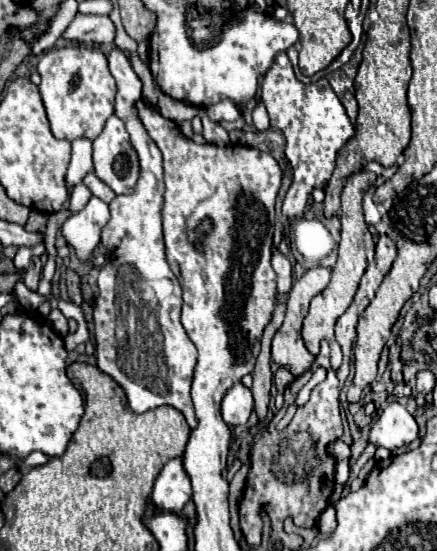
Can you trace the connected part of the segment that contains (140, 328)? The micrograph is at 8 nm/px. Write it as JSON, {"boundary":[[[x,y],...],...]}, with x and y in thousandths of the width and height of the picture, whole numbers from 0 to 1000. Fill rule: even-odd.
{"boundary":[[[261,91],[252,94],[247,113],[270,152],[265,211],[284,221],[297,258],[316,276],[320,323],[297,352],[270,352],[252,367],[252,399],[233,414],[233,446],[265,450],[265,465],[233,483],[224,501],[229,530],[215,559],[220,653],[224,668],[279,701],[302,748],[325,751],[384,733],[412,744],[426,755],[435,780],[444,780],[453,766],[439,740],[435,697],[453,642],[412,588],[416,523],[380,475],[371,432],[371,279],[316,211],[311,185],[320,181],[325,149],[307,134],[293,105],[275,91]]]}

